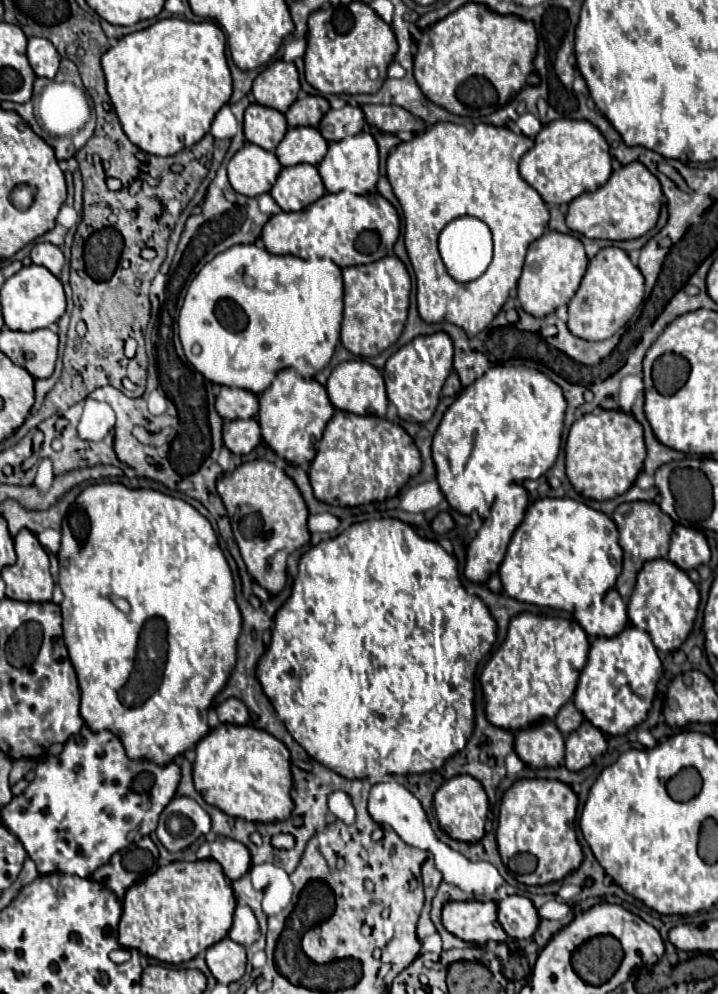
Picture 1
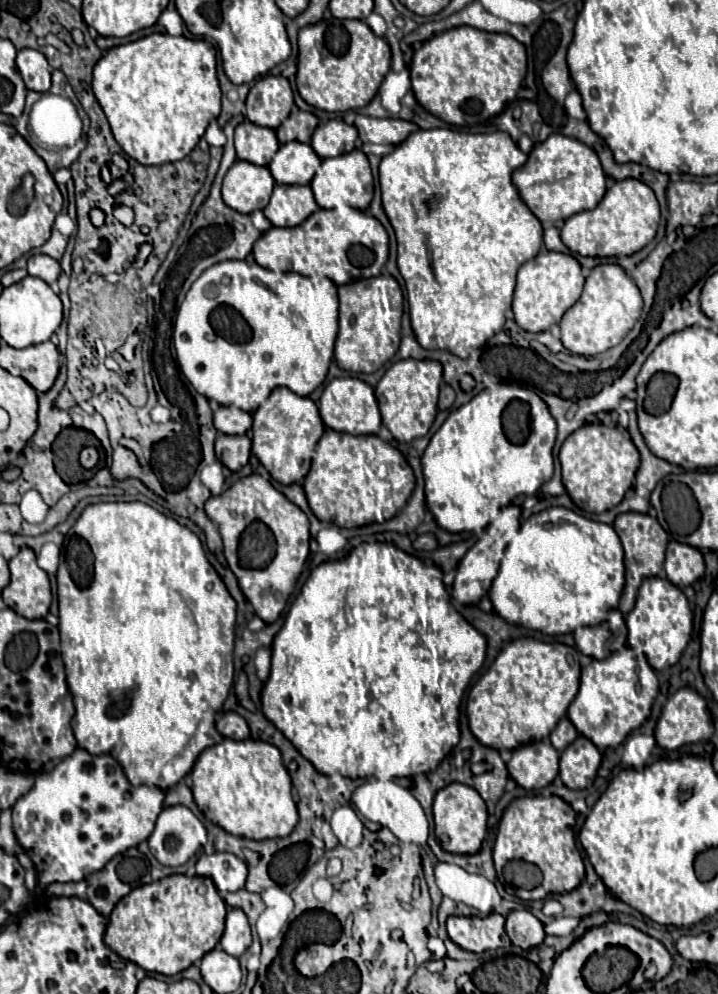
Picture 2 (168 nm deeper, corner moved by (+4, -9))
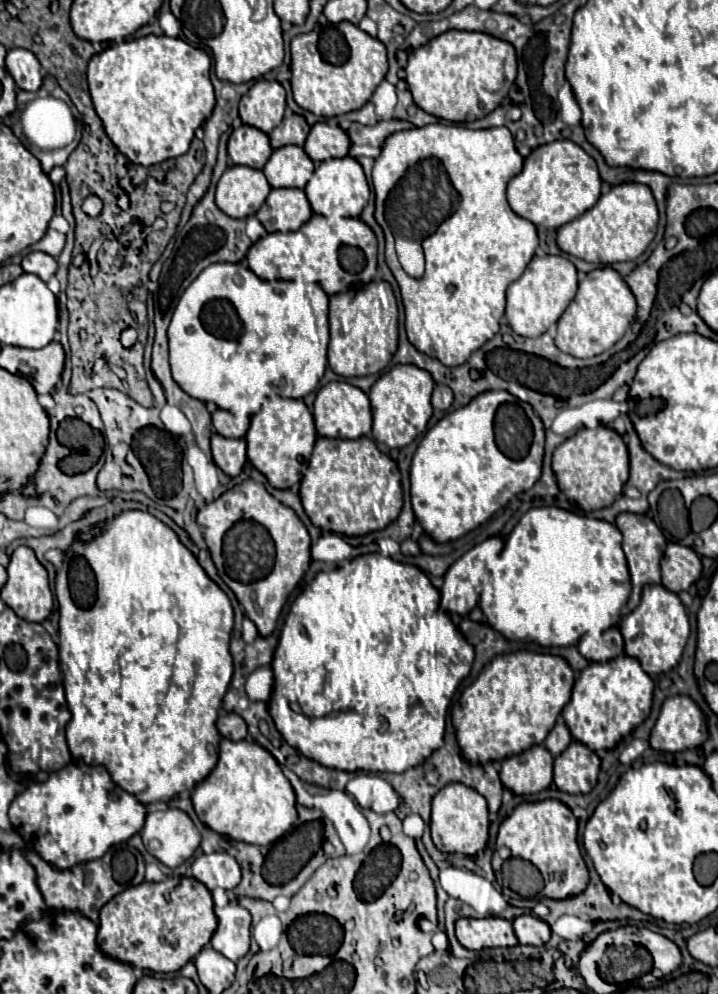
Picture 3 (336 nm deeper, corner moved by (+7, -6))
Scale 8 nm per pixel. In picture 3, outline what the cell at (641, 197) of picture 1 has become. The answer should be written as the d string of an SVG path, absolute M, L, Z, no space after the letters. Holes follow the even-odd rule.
M624 182L612 186L610 192L602 194L594 208L586 210L576 220L564 224L556 232L556 240L562 252L568 252L586 262L614 264L638 258L652 242L658 226L658 210L654 196L646 184Z

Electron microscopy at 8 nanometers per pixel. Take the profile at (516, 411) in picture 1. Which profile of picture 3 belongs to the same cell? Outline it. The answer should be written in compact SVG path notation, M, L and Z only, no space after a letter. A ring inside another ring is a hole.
M488 390L472 398L466 406L446 414L434 424L420 442L410 466L412 508L424 530L436 542L448 542L464 536L482 522L488 521L496 510L504 508L516 494L530 490L542 474L544 434L538 436L532 424L534 410L506 390ZM496 440L504 440L504 452Z

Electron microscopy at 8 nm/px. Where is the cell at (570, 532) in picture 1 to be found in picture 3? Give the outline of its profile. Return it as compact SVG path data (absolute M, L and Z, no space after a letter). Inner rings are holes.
M544 506L544 508L530 508L520 522L516 524L516 528L510 532L510 536L506 538L504 550L498 558L498 562L492 566L490 570L490 580L488 586L482 590L480 596L480 608L484 612L484 616L488 618L490 626L498 632L502 632L508 640L532 640L540 646L573 646L582 644L582 652L594 652L596 648L600 648L604 644L602 636L606 632L606 628L618 624L618 614L620 608L626 604L630 596L630 574L628 574L628 566L626 566L626 558L622 552L622 534L620 530L604 520L596 520L596 518L586 518L584 515L568 512L556 506Z

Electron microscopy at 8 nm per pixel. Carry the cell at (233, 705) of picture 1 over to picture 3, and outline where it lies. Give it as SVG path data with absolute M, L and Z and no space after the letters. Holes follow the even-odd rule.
M222 712L216 720L218 732L228 740L244 740L246 738L246 722L234 712Z

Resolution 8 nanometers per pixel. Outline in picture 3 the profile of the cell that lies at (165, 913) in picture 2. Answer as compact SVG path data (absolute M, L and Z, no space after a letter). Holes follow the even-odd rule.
M194 878L142 882L116 894L102 910L98 924L100 950L130 966L152 972L176 972L192 960L218 928L210 890Z

